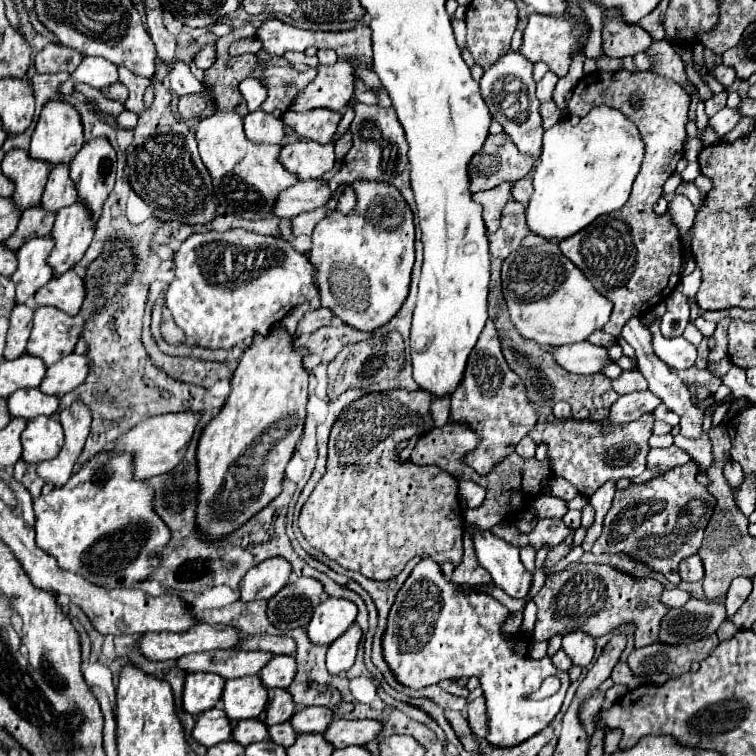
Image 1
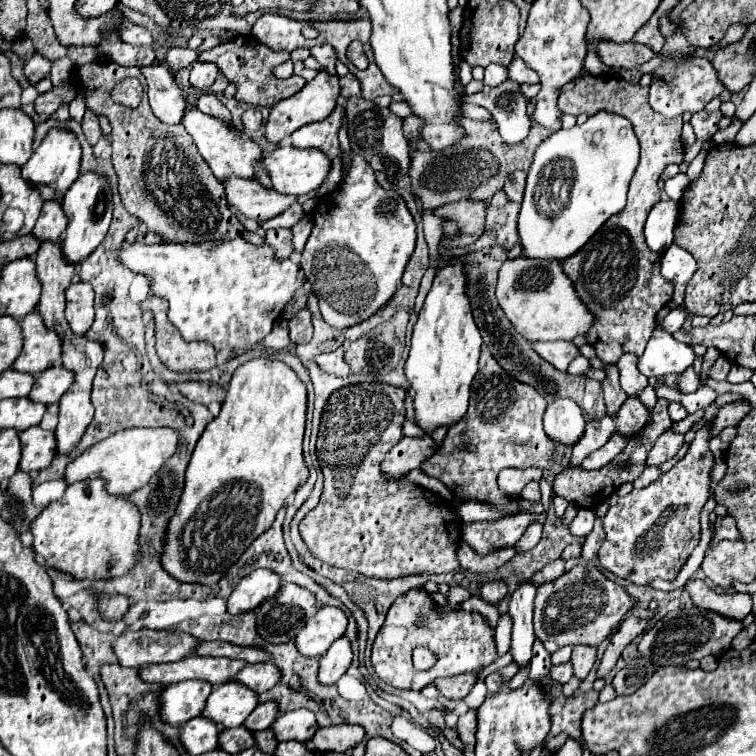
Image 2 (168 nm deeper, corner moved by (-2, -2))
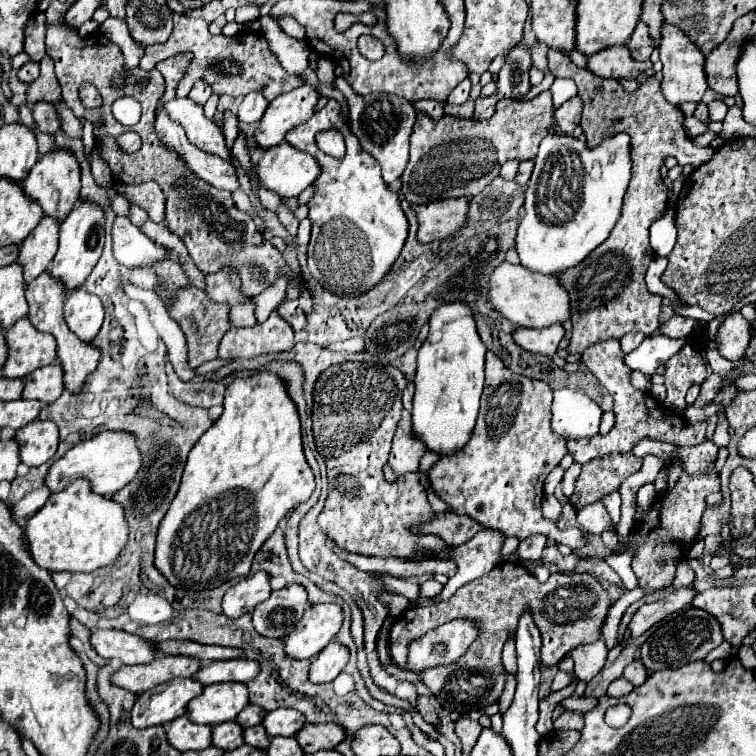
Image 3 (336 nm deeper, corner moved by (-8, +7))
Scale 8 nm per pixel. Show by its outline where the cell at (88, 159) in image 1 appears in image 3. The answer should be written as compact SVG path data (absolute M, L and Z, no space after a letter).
M79 199L67 221L61 223L61 237L59 237L59 251L49 263L49 273L63 281L67 291L83 285L87 275L93 271L95 263L101 257L105 243L105 209L99 207L95 201Z

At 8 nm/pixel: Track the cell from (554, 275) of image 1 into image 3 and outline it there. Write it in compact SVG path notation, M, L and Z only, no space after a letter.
M503 261L493 271L489 299L491 299L491 305L517 327L543 329L555 323L571 321L571 299L567 295L567 289L559 283L559 275L535 273L525 269L523 265L513 265Z

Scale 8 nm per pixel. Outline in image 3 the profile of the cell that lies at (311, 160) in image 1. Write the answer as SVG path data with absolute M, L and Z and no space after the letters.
M289 143L275 145L257 163L261 183L283 199L297 197L319 177L319 163L313 155L297 151Z

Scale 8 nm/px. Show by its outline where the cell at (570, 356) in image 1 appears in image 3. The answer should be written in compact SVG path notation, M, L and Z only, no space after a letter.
M553 325L547 329L523 329L521 327L515 331L513 339L527 351L553 357L557 353L557 347L559 347L559 341L563 339L563 335L565 335L563 325Z

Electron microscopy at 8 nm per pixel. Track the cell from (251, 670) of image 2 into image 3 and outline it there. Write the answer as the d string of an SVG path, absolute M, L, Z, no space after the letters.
M229 659L229 661L211 661L195 673L195 679L203 685L223 683L223 681L243 681L249 683L259 675L259 663L249 659Z

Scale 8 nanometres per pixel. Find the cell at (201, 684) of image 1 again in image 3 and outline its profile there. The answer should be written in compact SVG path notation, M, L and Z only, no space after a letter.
M187 677L171 679L151 691L141 693L131 713L133 727L141 729L171 723L173 719L187 713L187 703L195 699L199 691L203 691L203 683L193 677Z

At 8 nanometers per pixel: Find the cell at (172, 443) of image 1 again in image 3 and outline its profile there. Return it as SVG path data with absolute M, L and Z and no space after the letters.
M101 431L95 433L91 439L85 439L77 443L73 449L69 449L59 461L55 461L49 469L49 475L45 479L45 485L57 493L63 489L63 479L73 481L77 477L85 477L91 481L91 487L95 493L113 497L119 489L123 489L141 467L141 451L137 447L137 437L127 431Z

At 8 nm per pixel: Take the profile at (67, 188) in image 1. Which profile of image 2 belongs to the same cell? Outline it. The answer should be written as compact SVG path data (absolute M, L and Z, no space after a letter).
M45 202L41 216L31 230L39 242L59 242L65 232L65 212L61 212L61 202Z

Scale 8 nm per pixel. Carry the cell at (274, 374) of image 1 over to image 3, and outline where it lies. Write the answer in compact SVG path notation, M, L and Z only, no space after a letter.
M257 371L251 377L235 377L231 381L231 385L225 391L225 401L223 401L223 413L221 417L203 433L203 437L195 443L195 447L189 453L189 459L185 463L185 471L183 471L183 479L181 479L181 487L167 511L167 515L163 517L161 525L159 525L159 535L157 535L157 551L155 551L155 567L167 577L167 581L173 587L181 587L181 589L191 589L191 591L203 591L203 589L213 589L223 585L225 581L231 581L235 577L243 577L249 573L251 569L251 561L253 555L257 553L257 549L271 537L271 533L275 531L277 523L281 517L285 517L293 507L297 507L301 501L307 501L315 489L315 475L303 455L303 443L301 443L301 421L299 421L299 413L297 413L297 405L293 403L289 391L287 391L287 383L269 371Z

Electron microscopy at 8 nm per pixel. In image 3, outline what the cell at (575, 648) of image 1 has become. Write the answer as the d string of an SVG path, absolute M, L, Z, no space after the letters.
M599 639L597 643L587 643L587 645L579 645L577 649L573 649L571 657L575 661L577 679L591 681L603 669L607 653L609 649L603 639Z

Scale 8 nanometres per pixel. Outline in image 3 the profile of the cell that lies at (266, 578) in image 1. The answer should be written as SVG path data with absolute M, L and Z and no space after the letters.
M257 571L255 575L241 579L237 585L233 585L225 593L223 613L235 619L245 611L253 611L255 605L259 605L261 601L265 601L271 595L269 581L271 581L271 575L267 575L265 571Z

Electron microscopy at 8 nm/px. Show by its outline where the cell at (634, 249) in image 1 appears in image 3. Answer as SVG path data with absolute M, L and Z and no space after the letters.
M549 51L549 69L555 77L569 77L579 87L579 97L583 101L580 125L589 147L597 145L603 137L625 131L631 135L631 159L633 177L625 195L621 219L609 233L609 237L595 249L583 263L567 269L561 275L561 283L571 295L571 321L573 335L569 343L569 353L583 353L587 347L607 341L621 339L629 331L641 331L653 335L659 327L661 297L653 295L645 287L645 271L653 261L655 253L649 245L649 225L667 207L667 187L661 177L661 167L667 157L679 159L679 163L691 163L695 167L707 163L713 157L713 149L695 147L683 129L683 111L669 105L655 77L645 79L637 91L629 93L621 87L617 79L599 79L587 69L579 69L571 59L559 51Z

